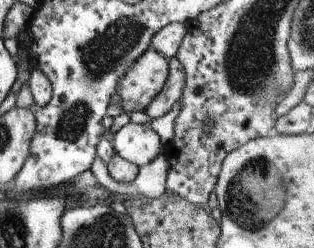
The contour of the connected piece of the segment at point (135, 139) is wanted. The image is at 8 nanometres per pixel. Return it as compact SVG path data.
M124 124L117 132L108 135L108 140L114 153L137 167L148 164L163 152L156 132L142 124Z

